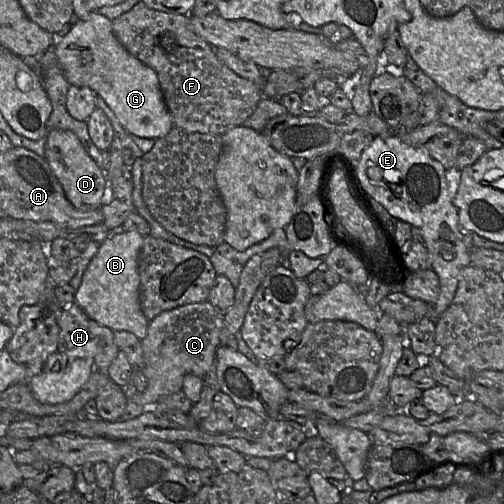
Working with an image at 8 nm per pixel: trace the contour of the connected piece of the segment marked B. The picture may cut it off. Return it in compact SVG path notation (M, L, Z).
M134 230L116 233L99 244L96 255L75 290L75 302L94 321L113 331L128 331L141 340L147 335L149 320L140 302L138 260L146 236Z

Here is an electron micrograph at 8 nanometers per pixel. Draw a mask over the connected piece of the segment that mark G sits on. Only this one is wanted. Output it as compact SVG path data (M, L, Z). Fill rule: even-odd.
M91 13L53 45L59 65L70 85L89 88L100 96L128 133L158 139L175 126L167 108L157 73L132 56L119 42L112 21Z

